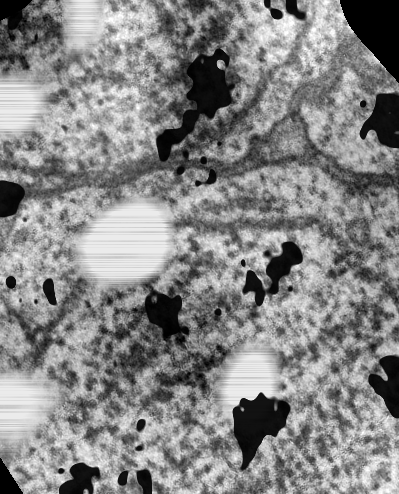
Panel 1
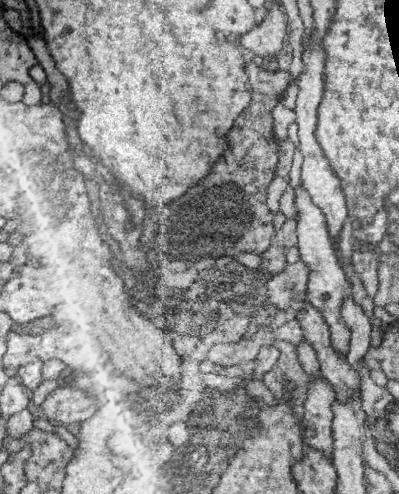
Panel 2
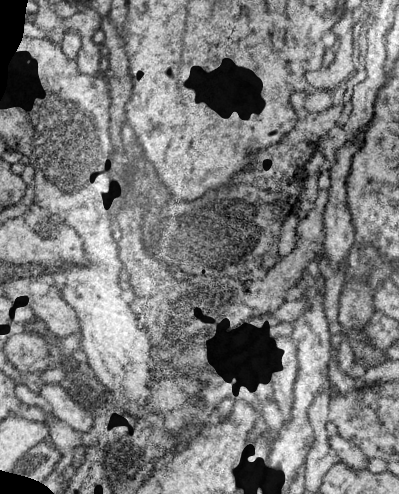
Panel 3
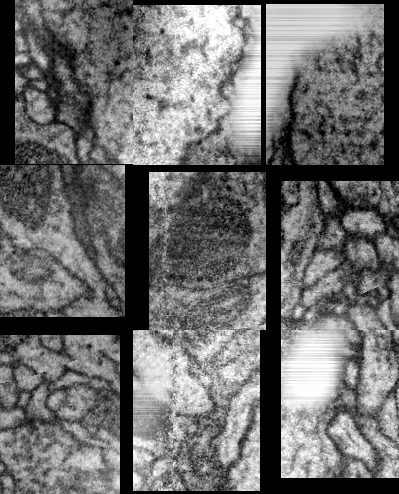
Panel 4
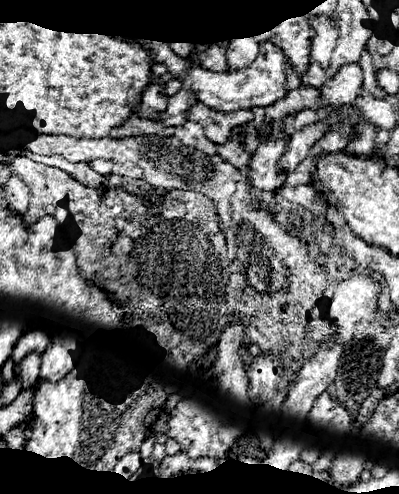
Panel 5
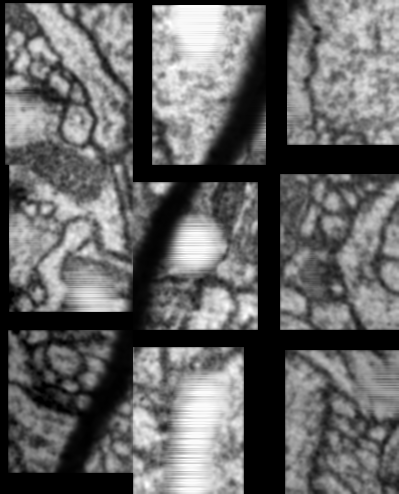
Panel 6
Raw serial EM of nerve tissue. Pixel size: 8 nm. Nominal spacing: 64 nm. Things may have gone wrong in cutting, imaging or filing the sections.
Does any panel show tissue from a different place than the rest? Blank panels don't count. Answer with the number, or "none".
1

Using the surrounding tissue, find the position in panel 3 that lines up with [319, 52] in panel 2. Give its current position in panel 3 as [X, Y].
[373, 106]

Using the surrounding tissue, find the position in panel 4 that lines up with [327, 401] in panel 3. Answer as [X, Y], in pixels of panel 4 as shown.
[397, 335]

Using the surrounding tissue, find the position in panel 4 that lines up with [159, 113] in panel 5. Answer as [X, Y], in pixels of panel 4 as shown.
[352, 223]

